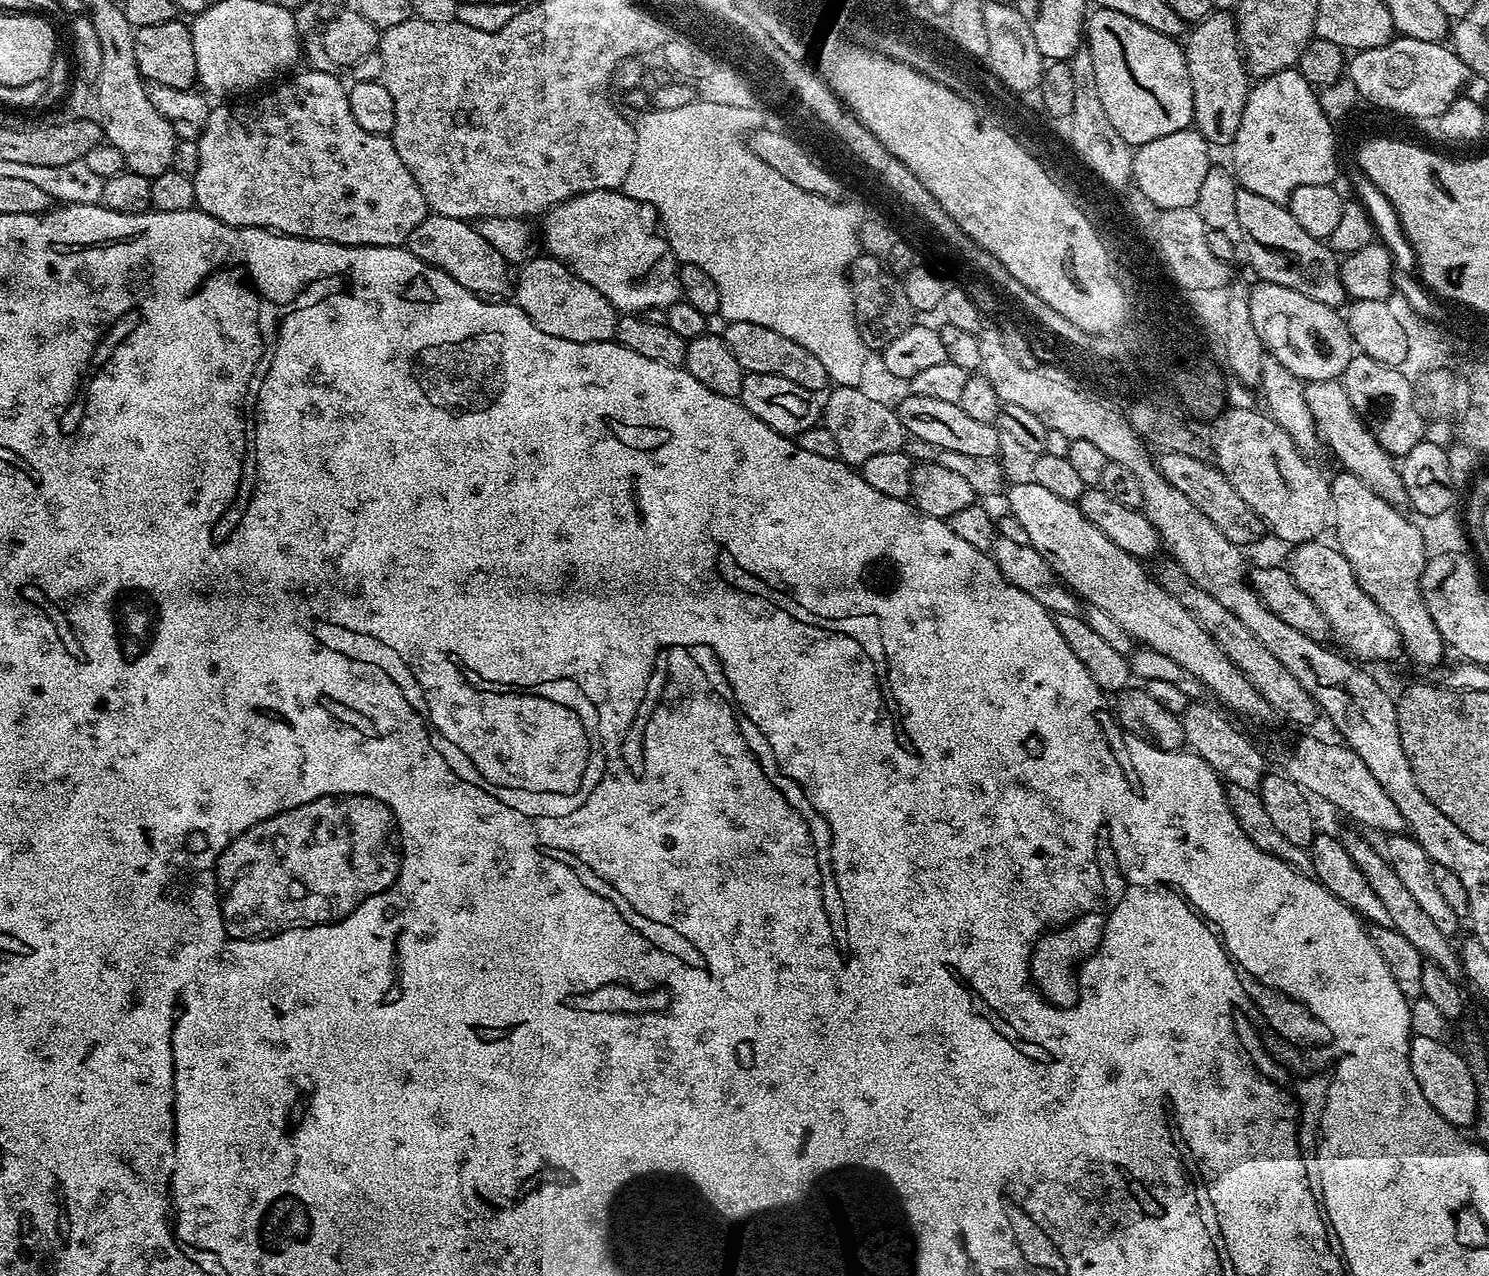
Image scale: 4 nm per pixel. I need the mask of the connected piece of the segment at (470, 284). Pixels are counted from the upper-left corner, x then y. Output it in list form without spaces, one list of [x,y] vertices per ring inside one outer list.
[[[430,214],[410,234],[406,247],[422,262],[450,274],[458,286],[481,298],[504,298],[510,292],[510,265],[466,220]]]

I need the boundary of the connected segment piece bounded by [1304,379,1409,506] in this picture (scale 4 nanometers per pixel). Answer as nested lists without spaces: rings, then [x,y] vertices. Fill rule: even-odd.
[[[1339,379],[1313,380],[1304,384],[1306,406],[1310,406],[1310,414],[1314,414],[1316,431],[1323,443],[1340,459],[1339,467],[1346,472],[1353,472],[1362,482],[1366,482],[1382,498],[1391,504],[1404,506],[1409,503],[1407,490],[1400,477],[1397,461],[1374,438],[1371,430],[1360,421],[1360,416],[1350,406],[1350,398],[1346,398],[1346,390]]]

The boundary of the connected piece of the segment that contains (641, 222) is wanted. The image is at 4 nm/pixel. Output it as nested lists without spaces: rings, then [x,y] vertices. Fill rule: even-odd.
[[[603,188],[602,190],[594,190],[587,192],[581,196],[570,198],[566,202],[556,204],[543,213],[544,220],[544,248],[543,251],[551,256],[554,260],[560,260],[575,274],[578,278],[582,278],[582,282],[586,282],[590,286],[594,286],[594,290],[598,290],[598,294],[602,294],[612,305],[616,307],[617,313],[620,314],[641,314],[647,307],[660,307],[667,310],[675,300],[681,299],[680,295],[680,278],[678,275],[678,261],[676,255],[672,253],[672,248],[668,245],[667,239],[658,231],[658,217],[656,208],[649,204],[644,204],[640,200],[630,198],[623,190],[613,190],[611,188]]]

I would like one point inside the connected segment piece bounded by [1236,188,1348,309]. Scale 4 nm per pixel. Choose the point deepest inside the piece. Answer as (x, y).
(1279, 250)

